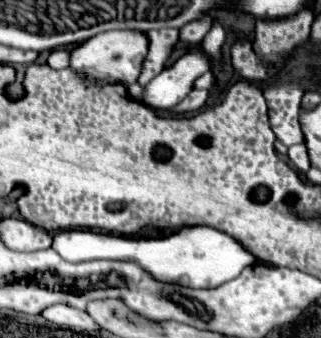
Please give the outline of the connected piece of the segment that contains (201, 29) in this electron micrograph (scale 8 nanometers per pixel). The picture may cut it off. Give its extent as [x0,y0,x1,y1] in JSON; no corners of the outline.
[181,16,211,42]

